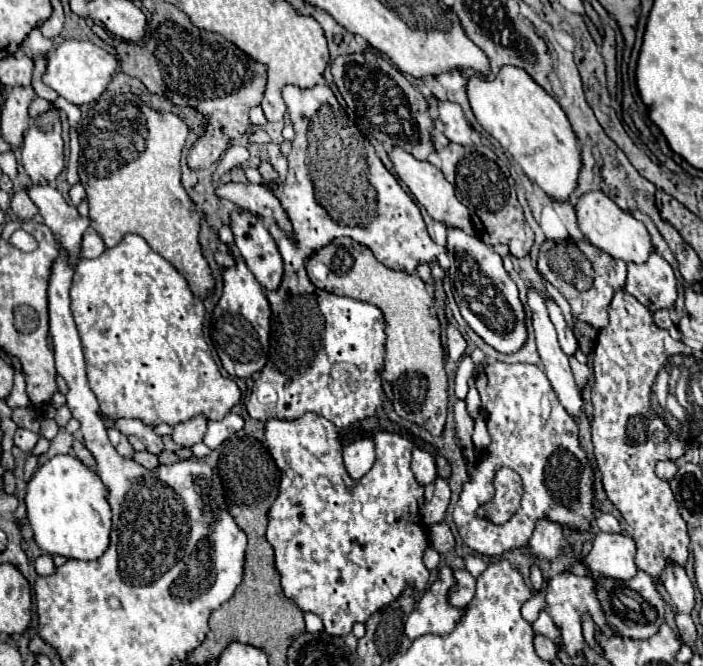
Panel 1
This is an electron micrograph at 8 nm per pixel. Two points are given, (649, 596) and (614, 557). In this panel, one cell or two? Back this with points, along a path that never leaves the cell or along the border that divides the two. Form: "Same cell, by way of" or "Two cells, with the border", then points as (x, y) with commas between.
Two cells, with the border (595, 575), (602, 575), (616, 580), (628, 581), (629, 579), (632, 579), (639, 571)

